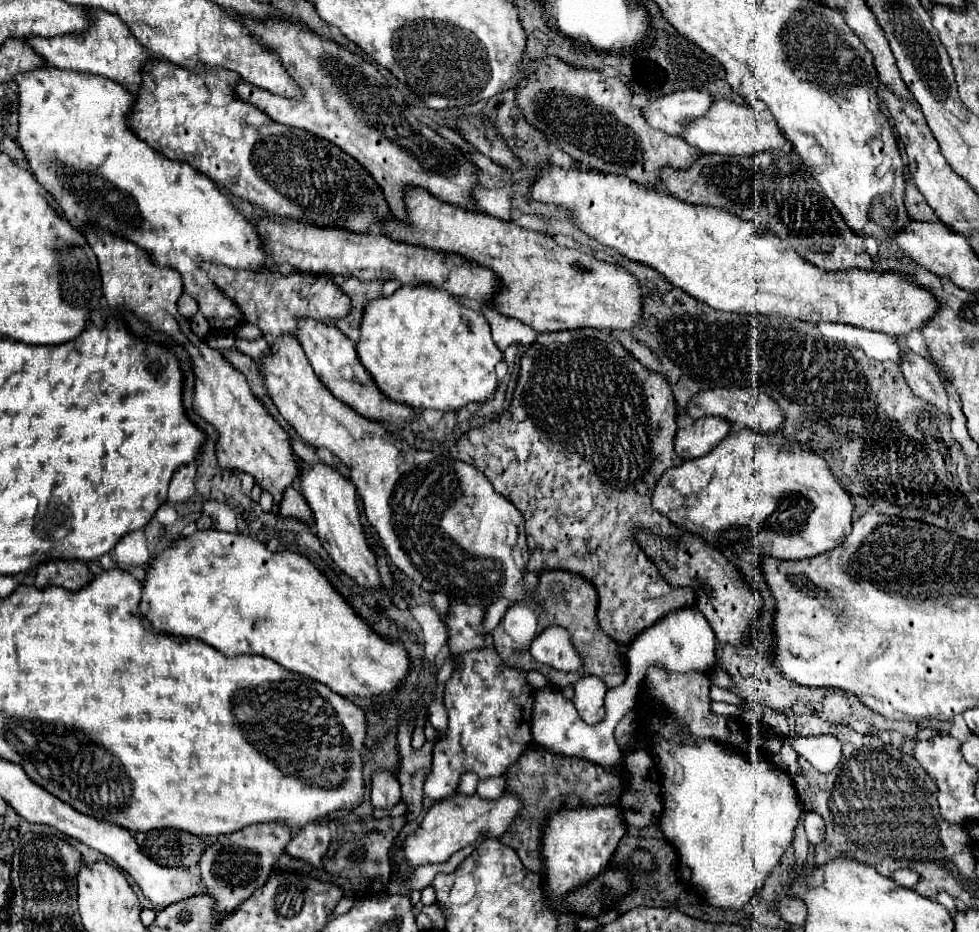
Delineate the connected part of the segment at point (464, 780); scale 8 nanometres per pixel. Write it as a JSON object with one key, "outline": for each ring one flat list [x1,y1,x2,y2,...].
{"outline":[[464,772,460,776,458,792,462,792,462,794,474,794,476,792,476,784,478,784,478,776,474,776,474,772]]}

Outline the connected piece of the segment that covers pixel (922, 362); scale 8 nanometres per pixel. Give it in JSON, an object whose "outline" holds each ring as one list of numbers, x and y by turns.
{"outline":[[906,352,900,358,900,370,912,388,912,392,926,402,934,404,938,410,950,416,948,412,948,394,946,386,934,368,934,362,928,356,920,356,916,352]]}

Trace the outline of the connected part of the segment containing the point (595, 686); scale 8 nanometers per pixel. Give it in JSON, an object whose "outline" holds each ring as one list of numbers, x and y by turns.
{"outline":[[582,676,574,684,574,704,580,714,580,718,586,724,596,724,604,718,604,694,606,686,596,676]]}

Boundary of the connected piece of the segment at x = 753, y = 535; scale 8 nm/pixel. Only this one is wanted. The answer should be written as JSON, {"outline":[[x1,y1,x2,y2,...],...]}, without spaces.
{"outline":[[736,430,736,432,730,432,708,456,686,460,682,466,666,470,662,474,662,478,658,480,658,484,656,484,656,490,652,494,652,504,672,524,676,524,680,528,686,528,692,534,702,536,712,546,718,546,718,548,722,548,722,546,728,546,728,548,744,548,744,550,754,552,758,556,772,556,772,558,780,558,780,560,802,560,802,558,818,556,822,552,828,552,828,550,838,548,844,542,844,538,852,532,852,510,854,510,848,492,840,486,838,478,832,474,832,470,828,468,826,460,820,454,806,452,798,442,788,442,780,432,776,432,776,434,758,434,754,430]]}

